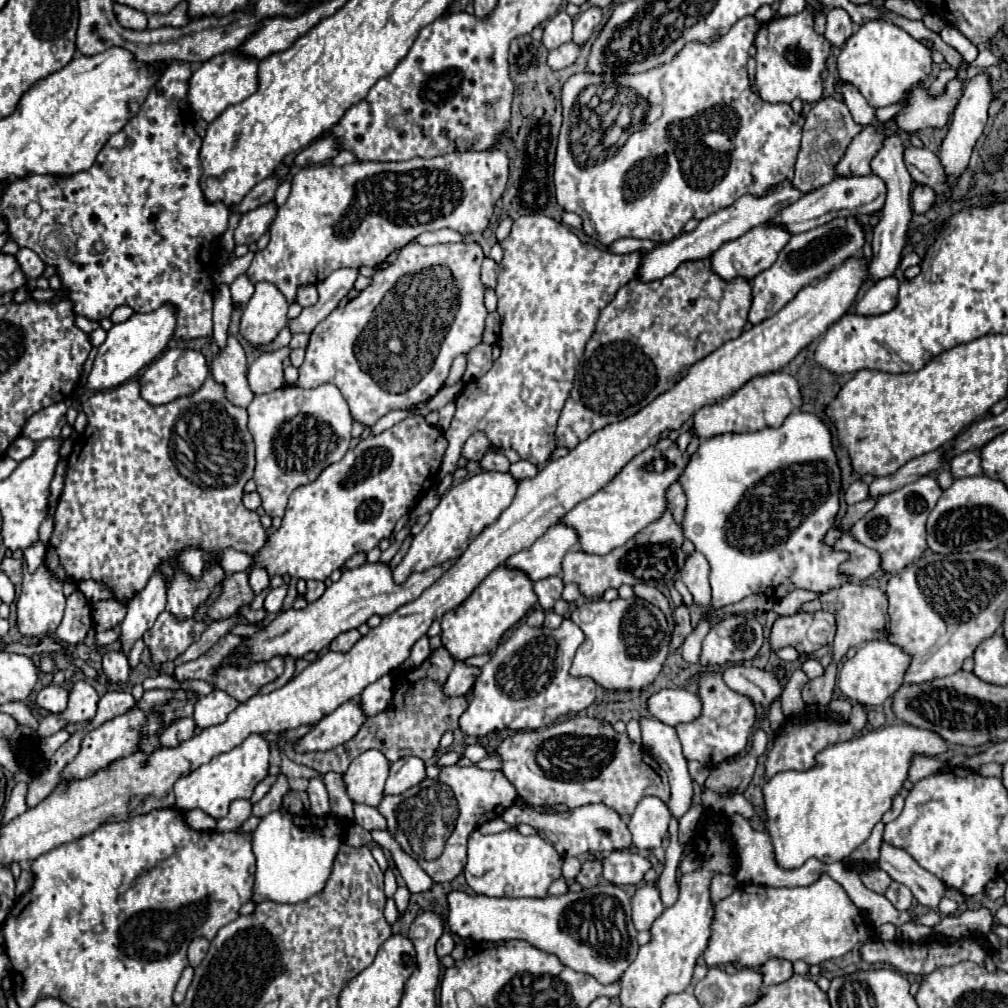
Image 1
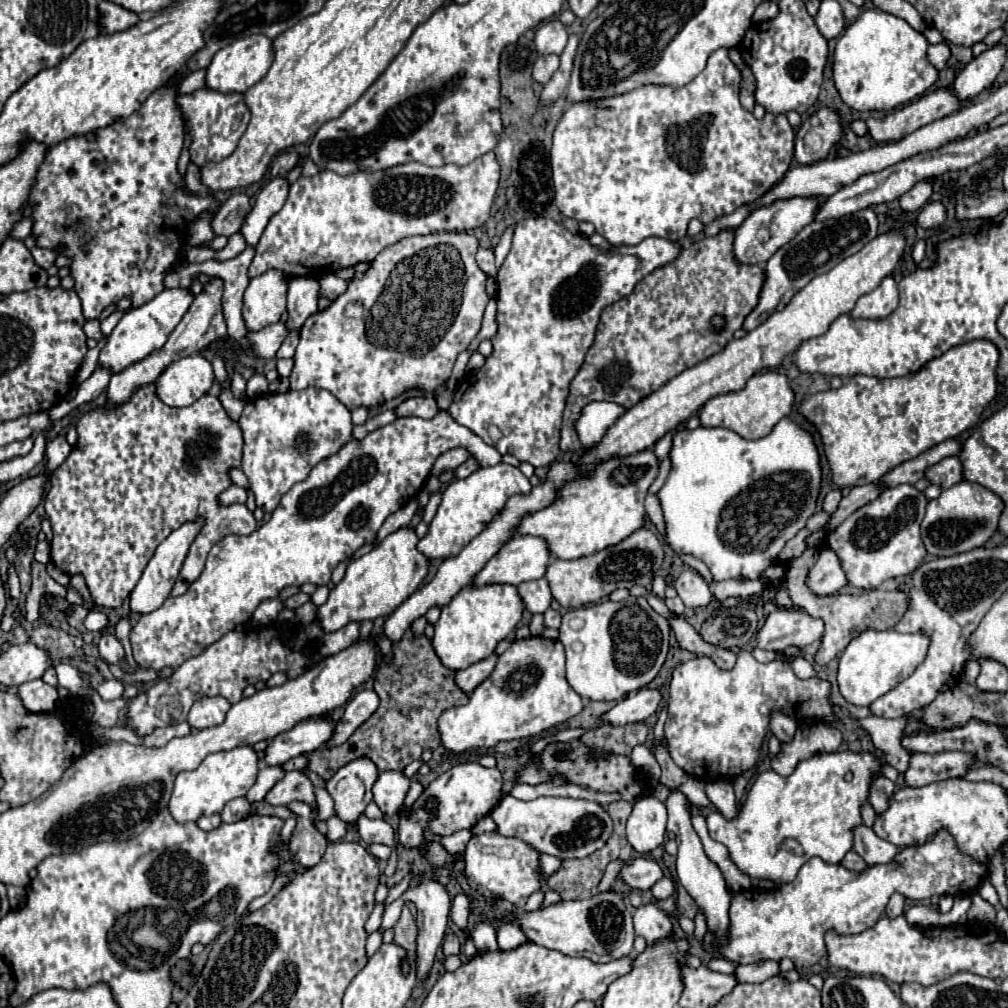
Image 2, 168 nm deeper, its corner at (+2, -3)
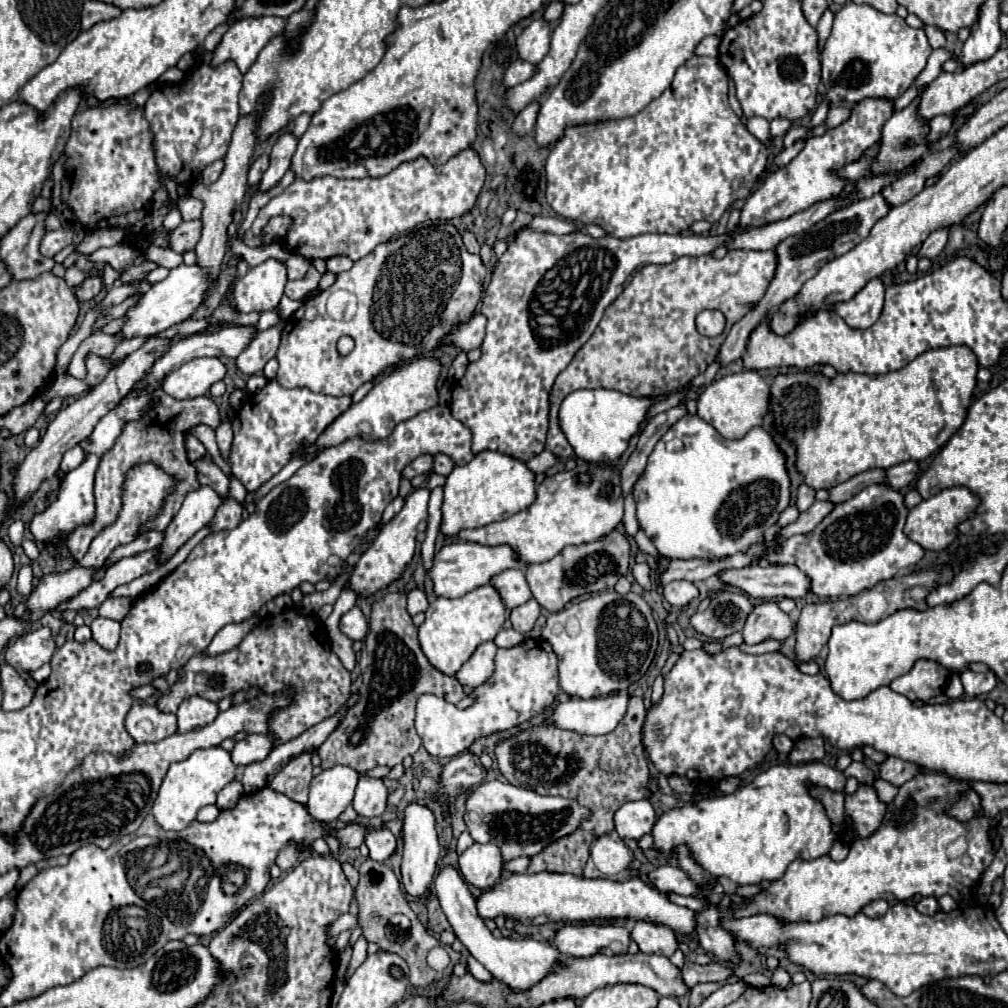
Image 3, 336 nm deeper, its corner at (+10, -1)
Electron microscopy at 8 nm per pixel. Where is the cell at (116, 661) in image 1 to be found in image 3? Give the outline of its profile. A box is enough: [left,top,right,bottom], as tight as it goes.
[90,618,120,650]

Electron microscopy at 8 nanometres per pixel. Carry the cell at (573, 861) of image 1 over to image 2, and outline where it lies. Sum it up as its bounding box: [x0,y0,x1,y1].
[542,854,562,876]

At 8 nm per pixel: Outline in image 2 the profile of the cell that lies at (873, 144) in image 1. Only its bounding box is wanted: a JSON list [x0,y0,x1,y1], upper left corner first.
[866,88,962,144]

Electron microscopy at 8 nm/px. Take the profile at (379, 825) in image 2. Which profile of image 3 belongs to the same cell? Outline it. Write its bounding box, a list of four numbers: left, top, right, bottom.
[364,828,396,862]

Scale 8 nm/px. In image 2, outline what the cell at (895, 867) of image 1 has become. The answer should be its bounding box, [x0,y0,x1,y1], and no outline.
[854,824,898,866]

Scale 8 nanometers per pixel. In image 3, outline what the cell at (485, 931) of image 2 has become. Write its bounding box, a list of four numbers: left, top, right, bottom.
[434,866,562,990]

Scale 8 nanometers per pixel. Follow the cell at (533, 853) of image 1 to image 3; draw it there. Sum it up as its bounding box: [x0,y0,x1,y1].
[460,844,502,890]

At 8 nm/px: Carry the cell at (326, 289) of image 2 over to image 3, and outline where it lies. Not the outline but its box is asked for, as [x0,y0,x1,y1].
[286,266,320,300]

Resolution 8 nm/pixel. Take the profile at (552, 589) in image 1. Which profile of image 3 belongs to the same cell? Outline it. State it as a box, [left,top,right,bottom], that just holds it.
[490,568,532,610]

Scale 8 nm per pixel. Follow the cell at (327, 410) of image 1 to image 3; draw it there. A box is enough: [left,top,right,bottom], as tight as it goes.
[230,380,352,490]

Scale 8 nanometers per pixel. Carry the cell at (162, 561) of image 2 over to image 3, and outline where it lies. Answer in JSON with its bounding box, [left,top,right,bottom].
[160,486,224,562]

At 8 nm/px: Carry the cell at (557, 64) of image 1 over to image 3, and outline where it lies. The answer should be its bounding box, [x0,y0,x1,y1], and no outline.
[502,60,534,88]

